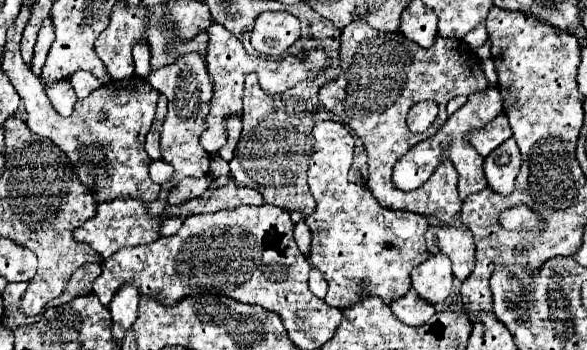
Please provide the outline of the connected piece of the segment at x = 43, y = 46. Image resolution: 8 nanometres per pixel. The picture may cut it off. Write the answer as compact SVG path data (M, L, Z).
M46 19L42 23L42 29L38 33L38 41L36 41L36 47L34 47L34 57L32 57L32 63L30 63L32 73L42 73L42 67L44 67L44 61L46 61L46 55L48 55L52 41L54 41L54 27L52 27L52 21Z

